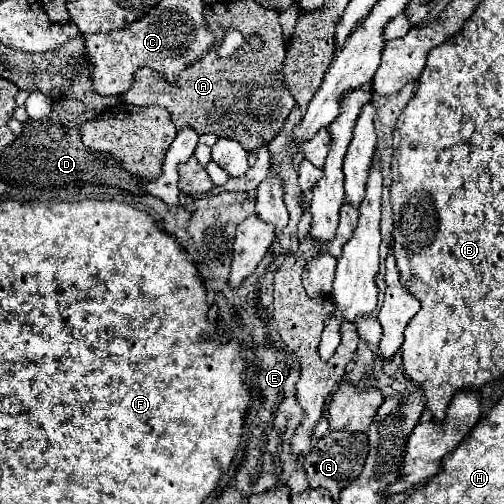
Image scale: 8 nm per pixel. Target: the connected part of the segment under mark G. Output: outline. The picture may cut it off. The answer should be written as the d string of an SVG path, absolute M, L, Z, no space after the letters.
M338 430L338 434L326 434L320 438L312 450L312 454L304 460L304 470L308 474L308 482L312 488L326 488L334 502L338 502L338 494L346 488L354 478L362 472L368 456L368 436L366 434L350 434L346 430Z

